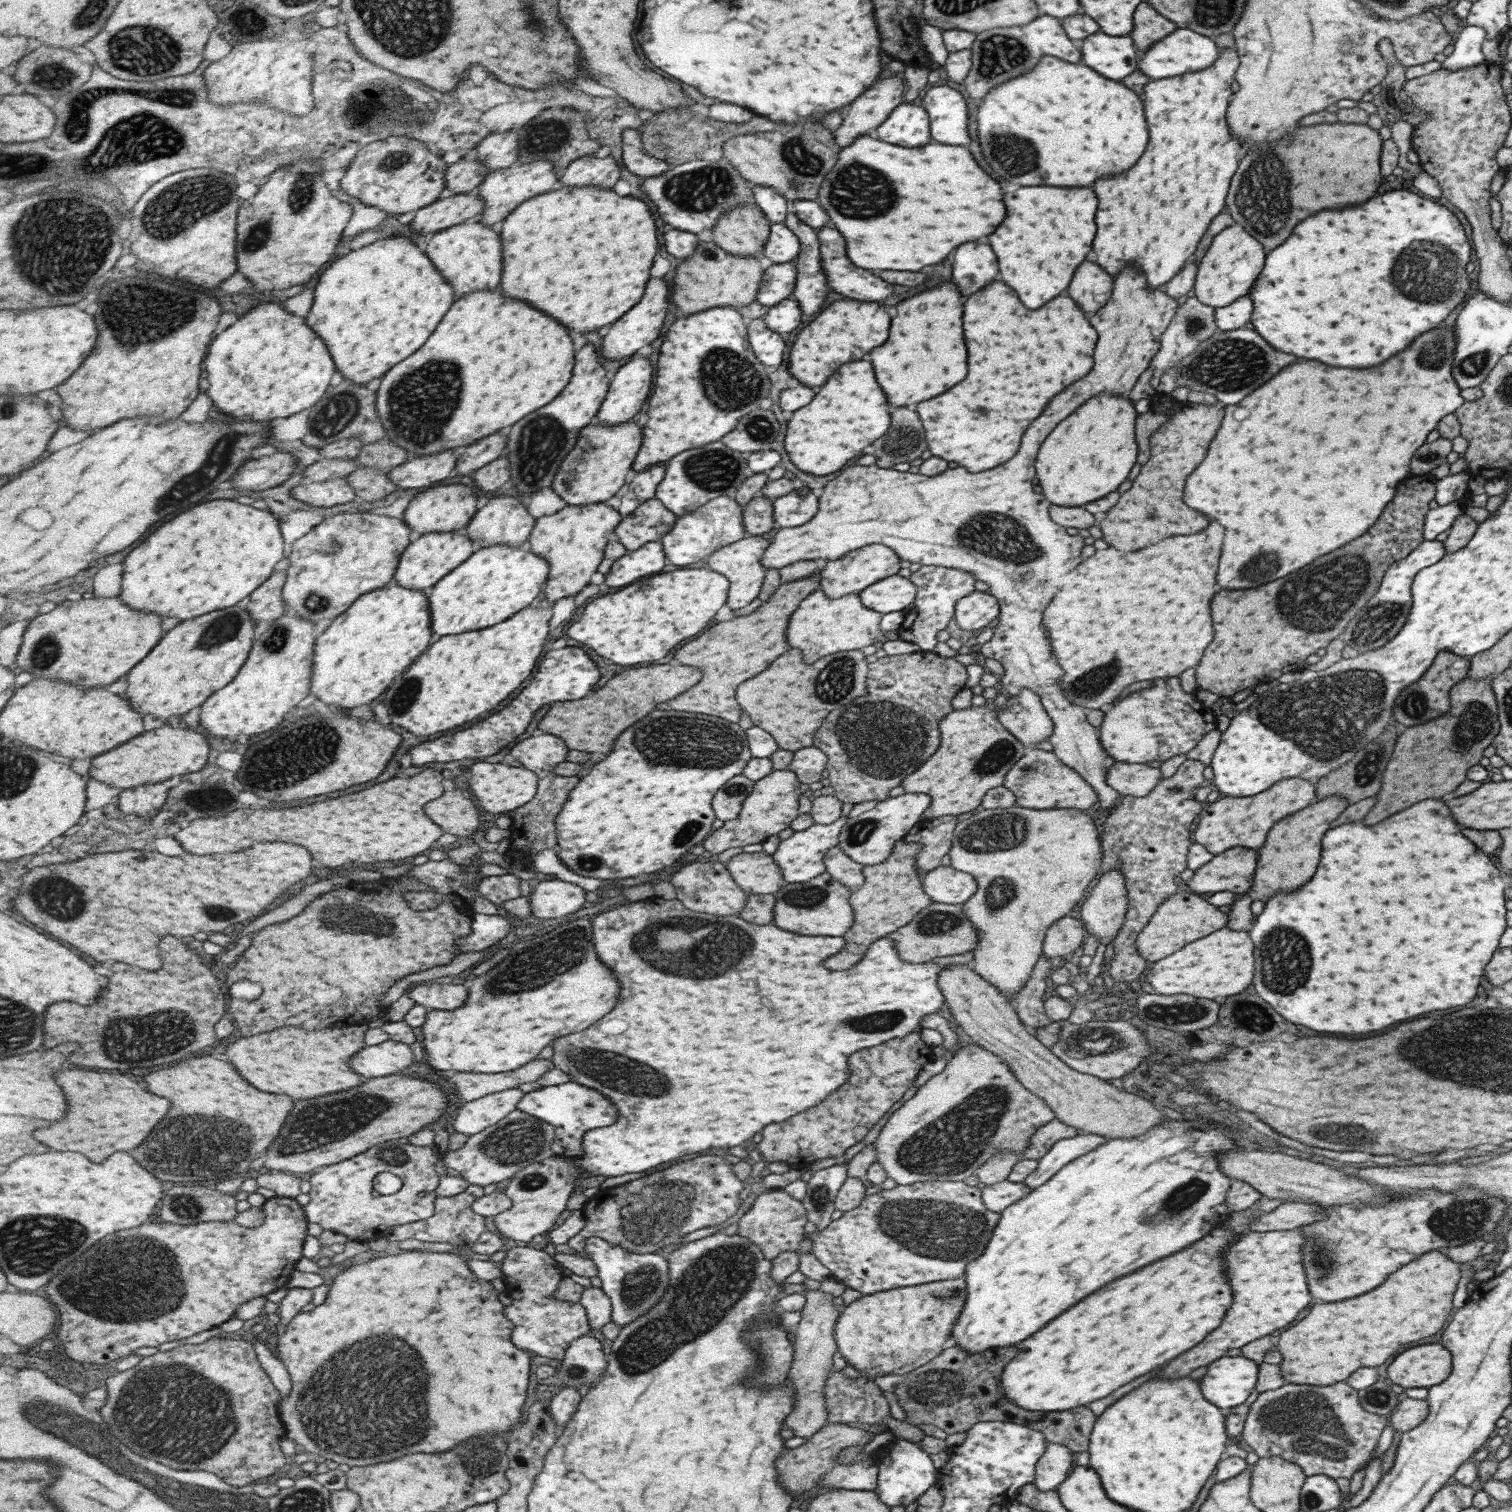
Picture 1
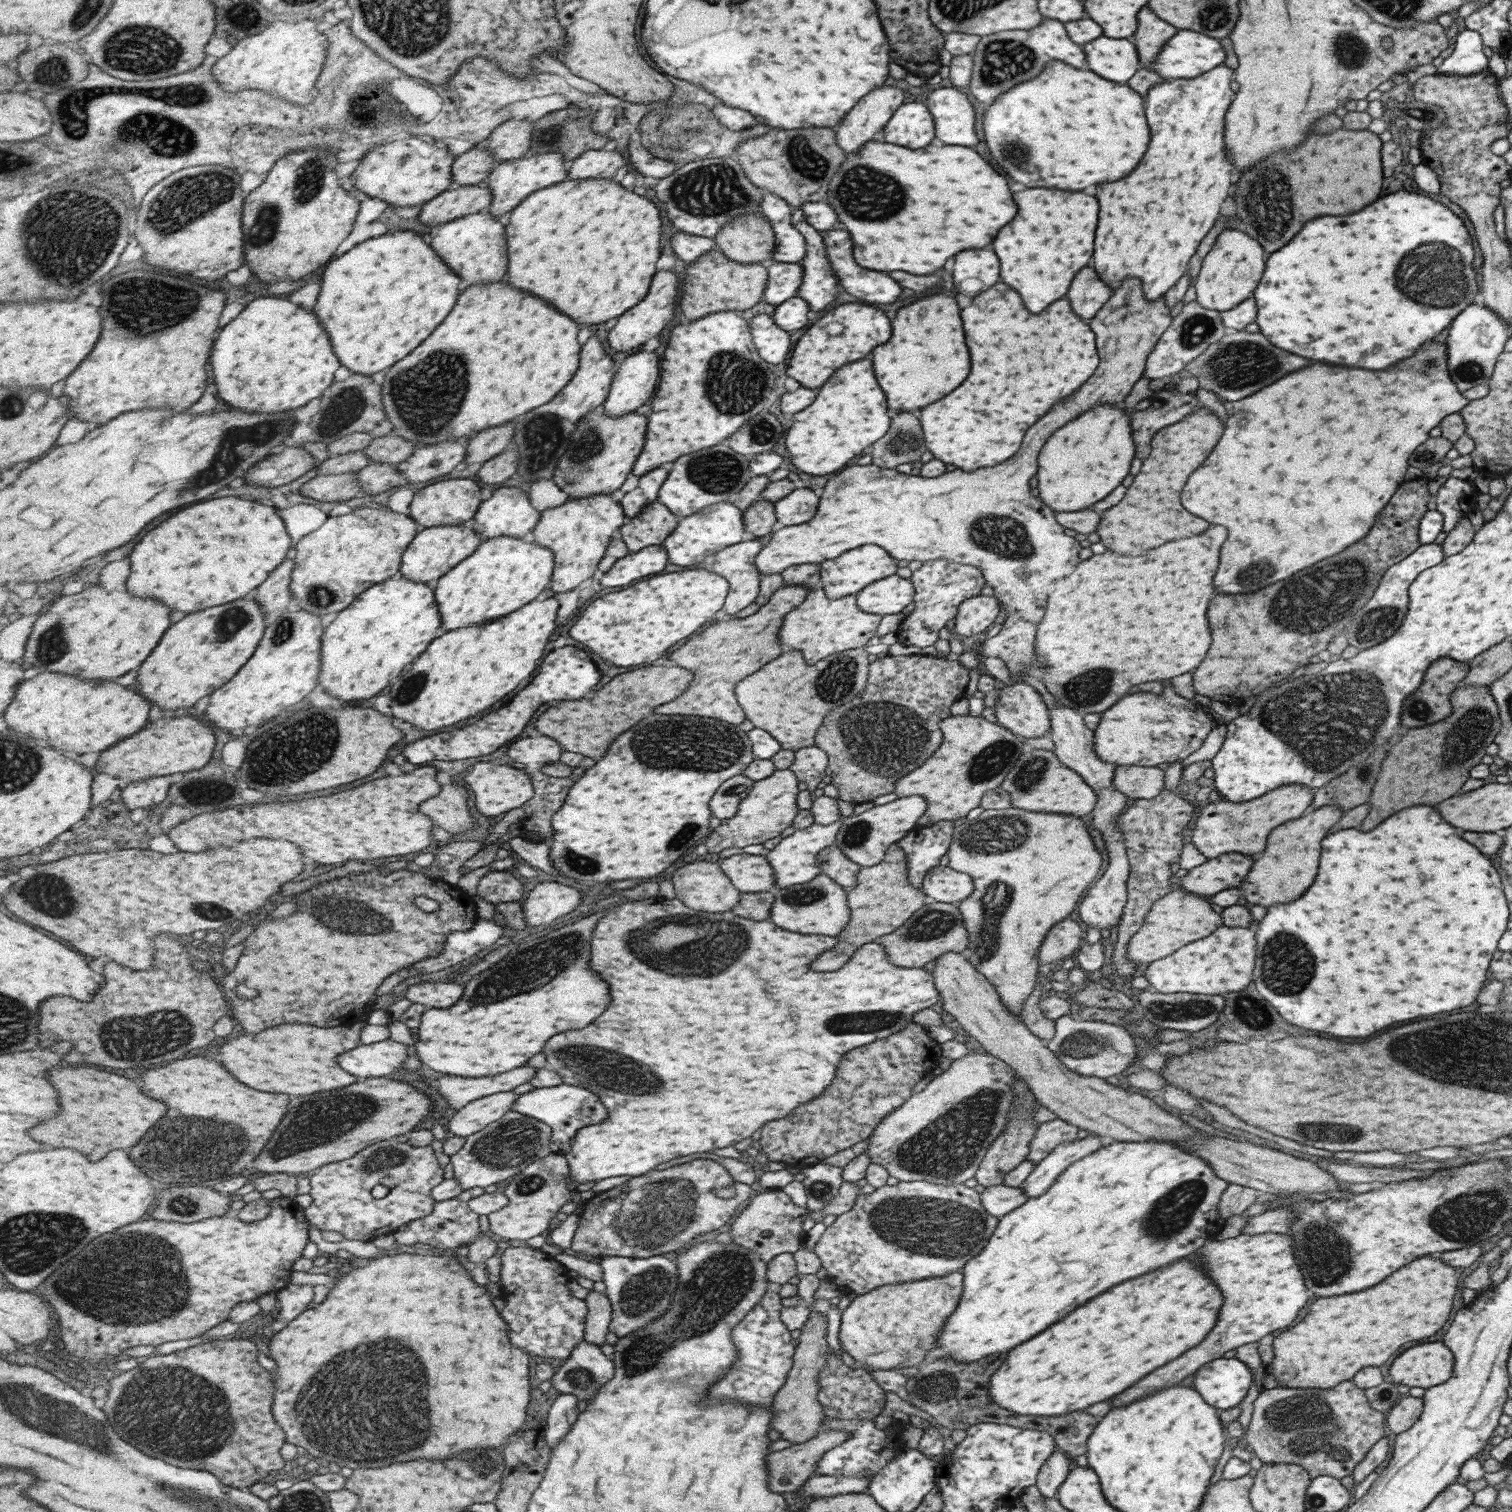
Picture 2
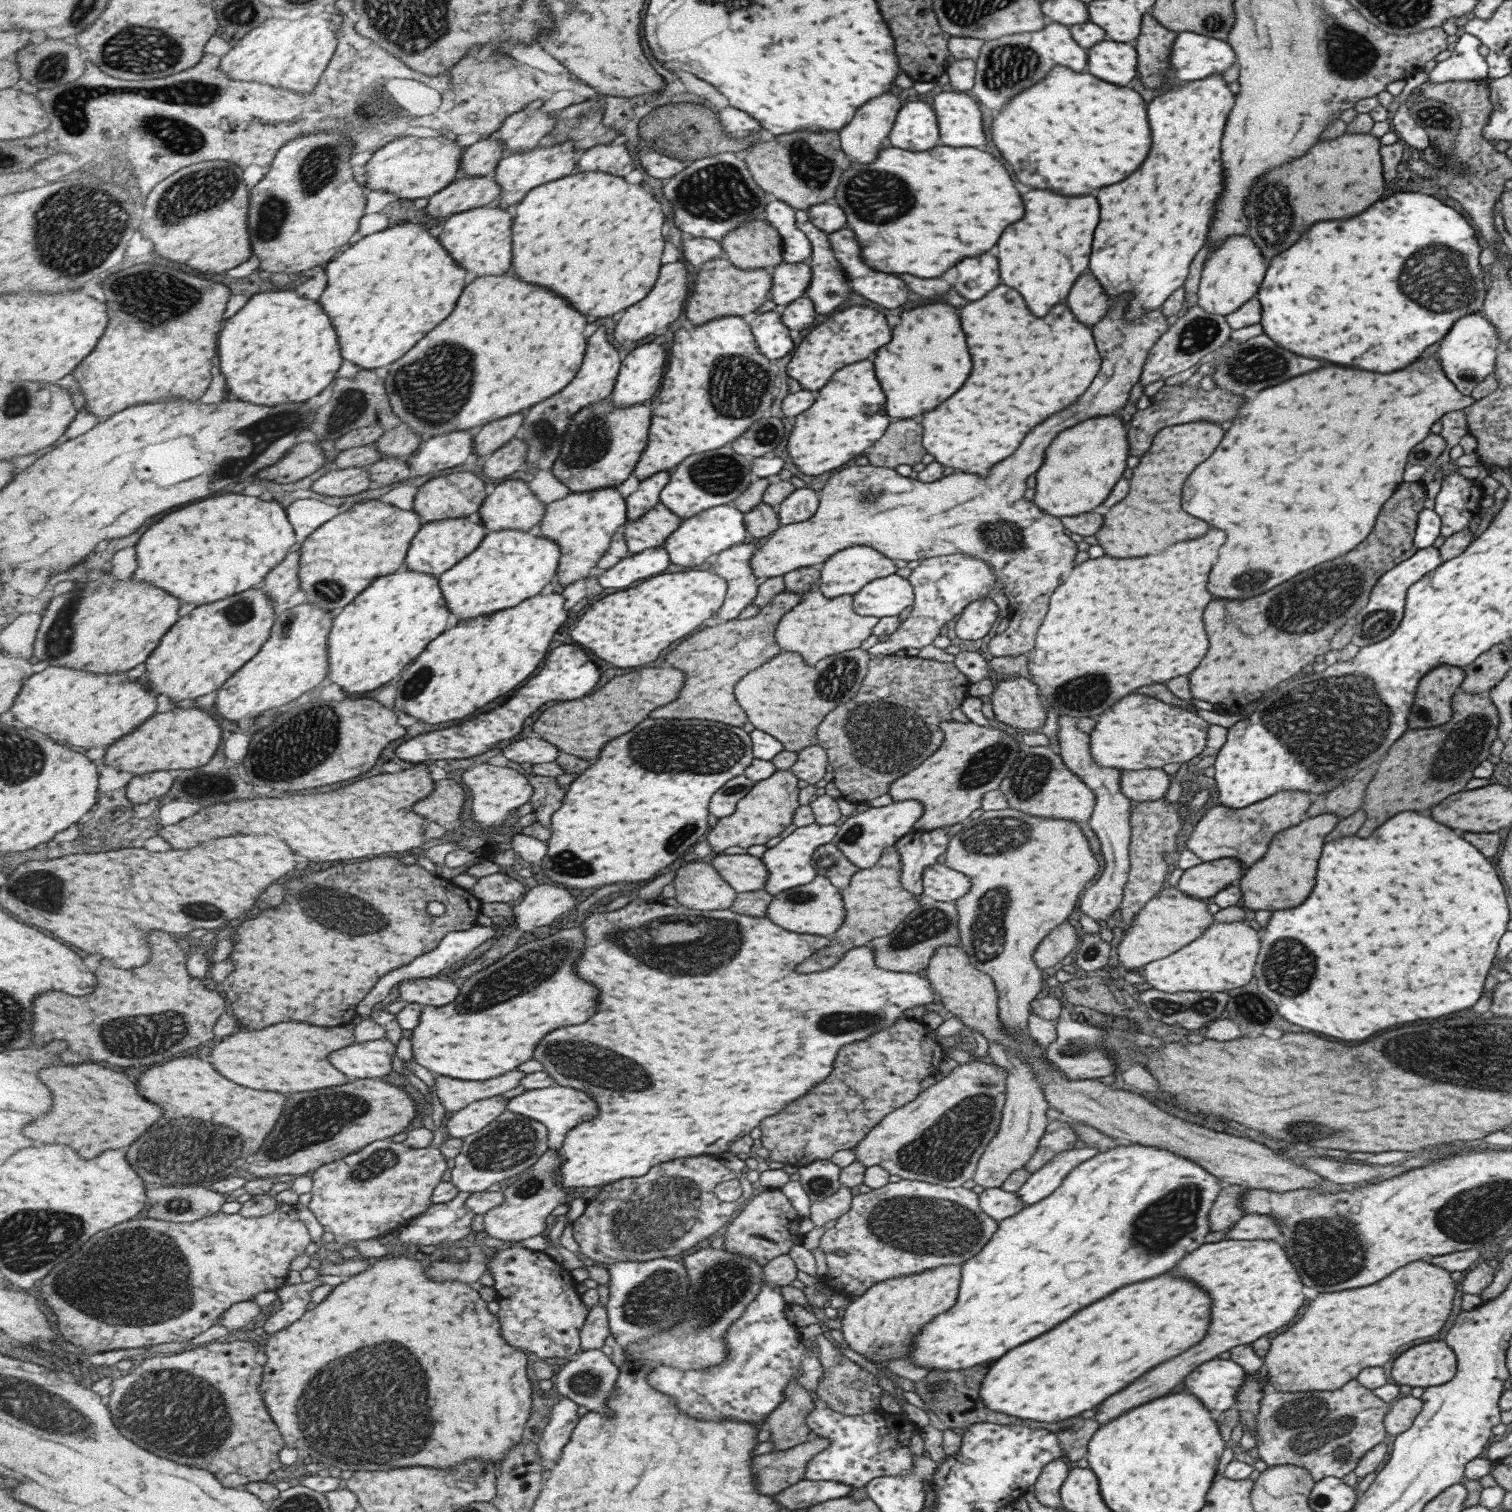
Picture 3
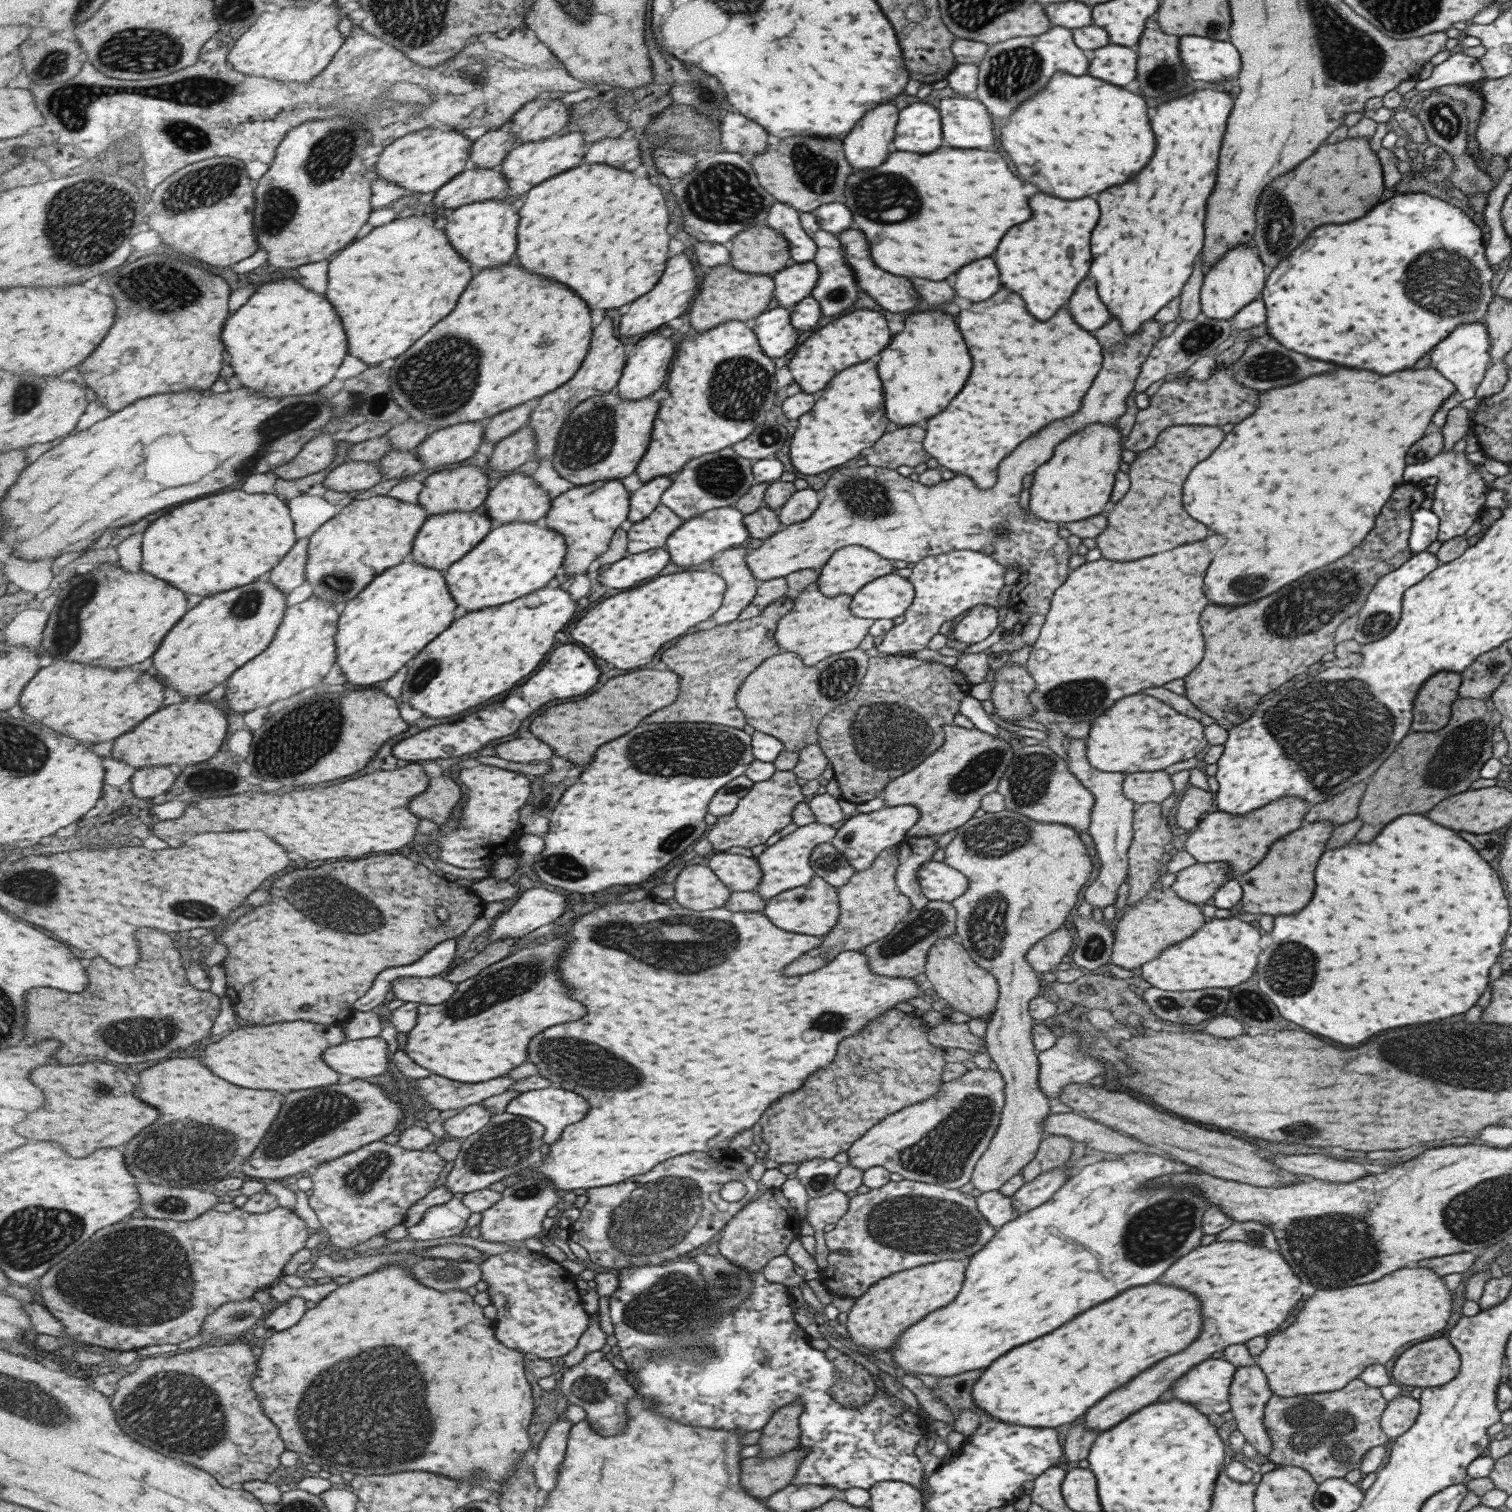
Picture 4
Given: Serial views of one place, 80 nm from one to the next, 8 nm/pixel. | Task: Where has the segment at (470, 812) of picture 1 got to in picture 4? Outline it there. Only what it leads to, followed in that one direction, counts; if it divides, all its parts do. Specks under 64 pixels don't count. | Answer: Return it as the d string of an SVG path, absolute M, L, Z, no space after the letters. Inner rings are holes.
M435 778L433 786L413 800L413 814L439 825L449 822L455 806L463 798L461 786L451 778Z

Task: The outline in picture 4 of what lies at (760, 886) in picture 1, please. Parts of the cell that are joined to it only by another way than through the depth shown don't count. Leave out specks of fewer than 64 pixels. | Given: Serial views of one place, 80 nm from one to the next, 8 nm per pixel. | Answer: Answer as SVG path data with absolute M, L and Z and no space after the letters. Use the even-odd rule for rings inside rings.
M718 852L708 862L708 866L716 872L732 891L747 892L757 888L761 878L760 866L756 858Z

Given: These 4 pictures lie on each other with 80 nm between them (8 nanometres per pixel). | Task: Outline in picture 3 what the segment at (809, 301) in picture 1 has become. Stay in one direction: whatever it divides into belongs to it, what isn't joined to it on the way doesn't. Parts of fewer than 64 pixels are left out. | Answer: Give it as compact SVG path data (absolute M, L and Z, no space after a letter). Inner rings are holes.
M794 209L794 218L795 226L805 234L811 247L810 254L805 260L810 268L810 281L808 287L804 290L804 296L812 302L817 314L829 314L829 312L833 312L833 310L847 298L847 294L849 294L845 276L843 276L839 264L835 262L835 258L833 258L833 254L831 254L831 246L829 246L829 242L827 242L827 236L823 234L822 230L813 226L813 223L809 220L808 211L806 209Z

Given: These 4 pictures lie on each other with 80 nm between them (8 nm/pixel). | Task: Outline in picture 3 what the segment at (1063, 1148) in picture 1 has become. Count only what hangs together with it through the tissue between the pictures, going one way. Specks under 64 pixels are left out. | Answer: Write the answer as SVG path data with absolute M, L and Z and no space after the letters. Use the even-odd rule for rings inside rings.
M1087 1143L1081 1148L1070 1148L1052 1156L1040 1169L1034 1170L1015 1194L1023 1206L1034 1205L1051 1194L1064 1176L1077 1164L1095 1156L1098 1150Z

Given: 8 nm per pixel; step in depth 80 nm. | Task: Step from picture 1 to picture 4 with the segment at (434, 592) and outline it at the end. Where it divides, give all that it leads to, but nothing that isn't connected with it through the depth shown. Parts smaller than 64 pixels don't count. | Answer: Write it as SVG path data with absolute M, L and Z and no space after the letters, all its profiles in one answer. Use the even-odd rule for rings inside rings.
M510 522L493 529L475 549L445 571L446 582L452 597L457 601L460 613L483 610L484 607L501 606L518 598L546 588L564 566L568 546L565 537L548 525L539 528L534 522Z

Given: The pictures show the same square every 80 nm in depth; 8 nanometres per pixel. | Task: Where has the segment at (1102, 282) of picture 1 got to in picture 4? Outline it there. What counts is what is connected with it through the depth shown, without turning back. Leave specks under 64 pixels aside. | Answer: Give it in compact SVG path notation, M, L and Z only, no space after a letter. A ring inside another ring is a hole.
M1083 278L1077 284L1077 288L1073 290L1073 294L1067 302L1067 310L1071 312L1073 320L1083 330L1089 330L1089 332L1109 320L1109 312L1101 304L1097 290L1095 290L1095 282L1091 278Z

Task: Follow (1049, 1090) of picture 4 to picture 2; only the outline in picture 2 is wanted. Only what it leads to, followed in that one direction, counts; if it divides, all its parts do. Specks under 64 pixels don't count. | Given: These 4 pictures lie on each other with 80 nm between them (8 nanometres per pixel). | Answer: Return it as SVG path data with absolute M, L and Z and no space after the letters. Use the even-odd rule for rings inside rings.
M1064 1014L1054 1020L1053 1036L1044 1045L1069 1070L1100 1079L1117 1076L1135 1060L1133 1036L1116 1021L1112 1024L1098 1020L1082 1021L1072 1014Z

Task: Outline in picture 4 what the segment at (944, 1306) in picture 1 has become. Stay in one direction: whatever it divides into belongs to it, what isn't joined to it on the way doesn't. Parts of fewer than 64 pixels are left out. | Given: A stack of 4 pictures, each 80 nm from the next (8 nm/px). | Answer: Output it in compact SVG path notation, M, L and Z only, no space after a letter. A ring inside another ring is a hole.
M968 1258L930 1262L874 1282L855 1300L847 1312L844 1328L847 1330L848 1338L869 1352L877 1349L889 1351L891 1344L894 1344L906 1328L915 1325L933 1310L951 1303L960 1290L967 1261Z

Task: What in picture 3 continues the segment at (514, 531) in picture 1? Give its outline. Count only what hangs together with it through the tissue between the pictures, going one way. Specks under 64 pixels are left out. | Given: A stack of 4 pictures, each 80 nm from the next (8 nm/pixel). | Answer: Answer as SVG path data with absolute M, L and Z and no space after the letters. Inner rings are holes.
M508 479L497 485L485 499L477 517L483 521L489 533L500 530L531 530L544 520L546 510L547 504L538 498L529 483L520 479Z

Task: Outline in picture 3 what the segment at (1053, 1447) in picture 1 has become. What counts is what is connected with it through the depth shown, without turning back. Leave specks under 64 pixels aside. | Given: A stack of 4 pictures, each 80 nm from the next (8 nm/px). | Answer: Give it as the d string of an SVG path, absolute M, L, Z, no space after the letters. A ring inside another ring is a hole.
M1061 1459L1048 1462L1032 1484L1035 1498L1042 1504L1054 1509L1063 1509L1058 1495L1059 1487L1067 1476L1067 1464Z

